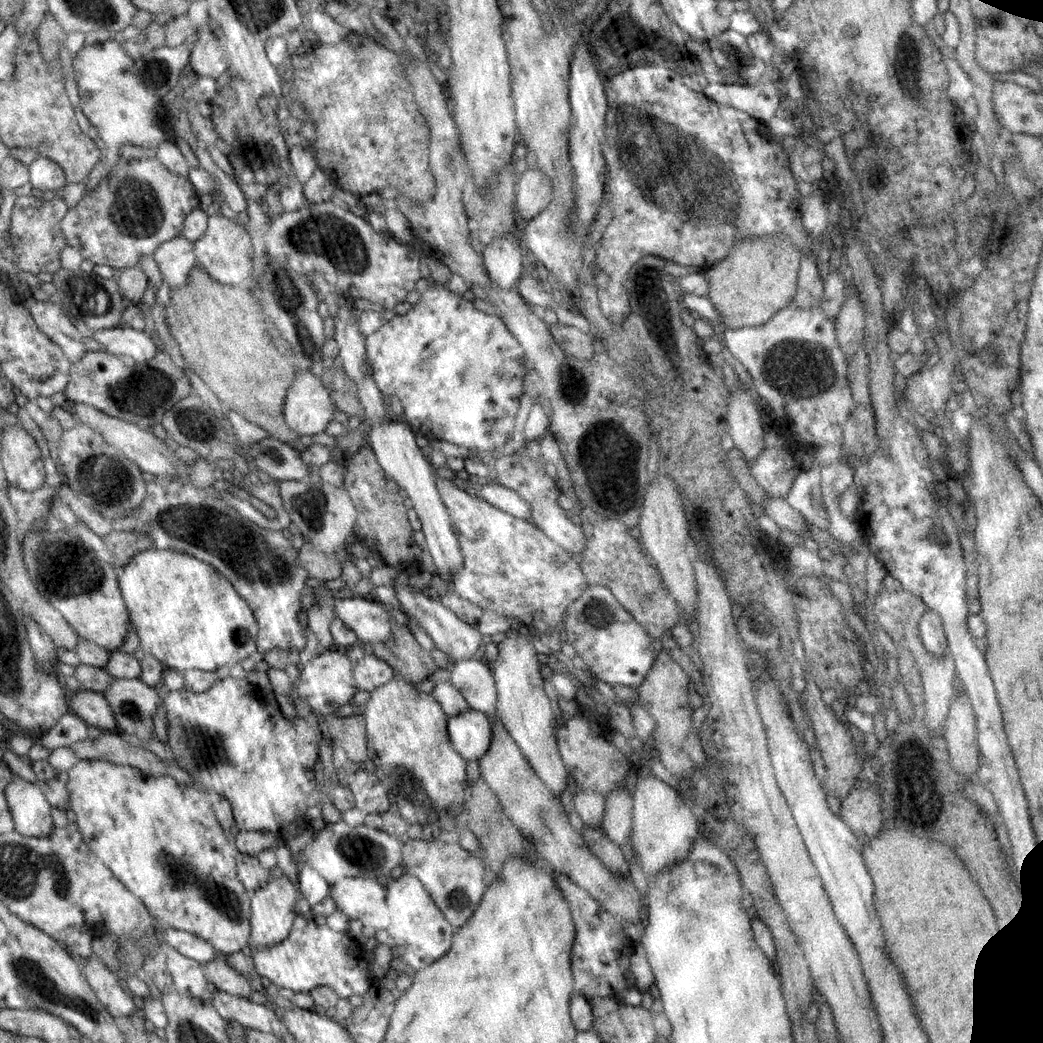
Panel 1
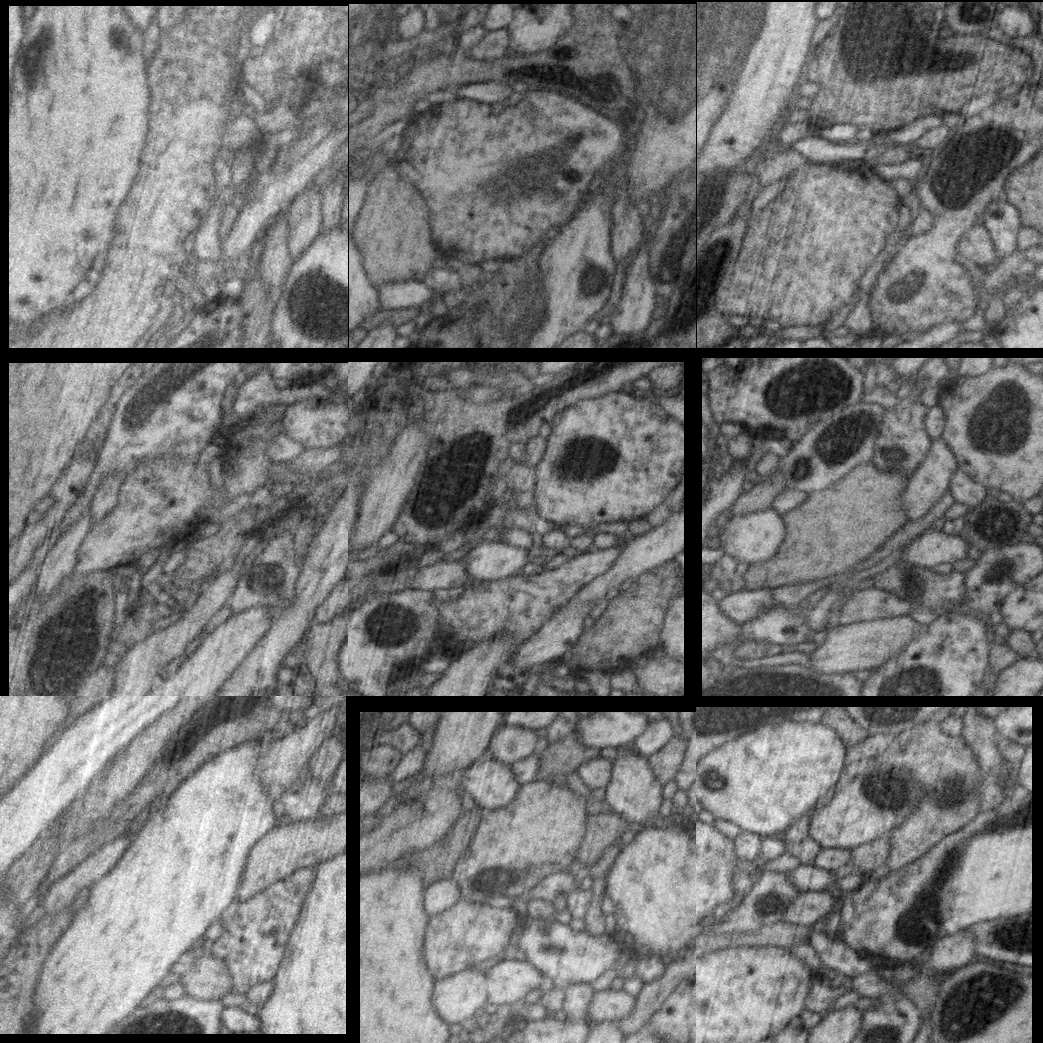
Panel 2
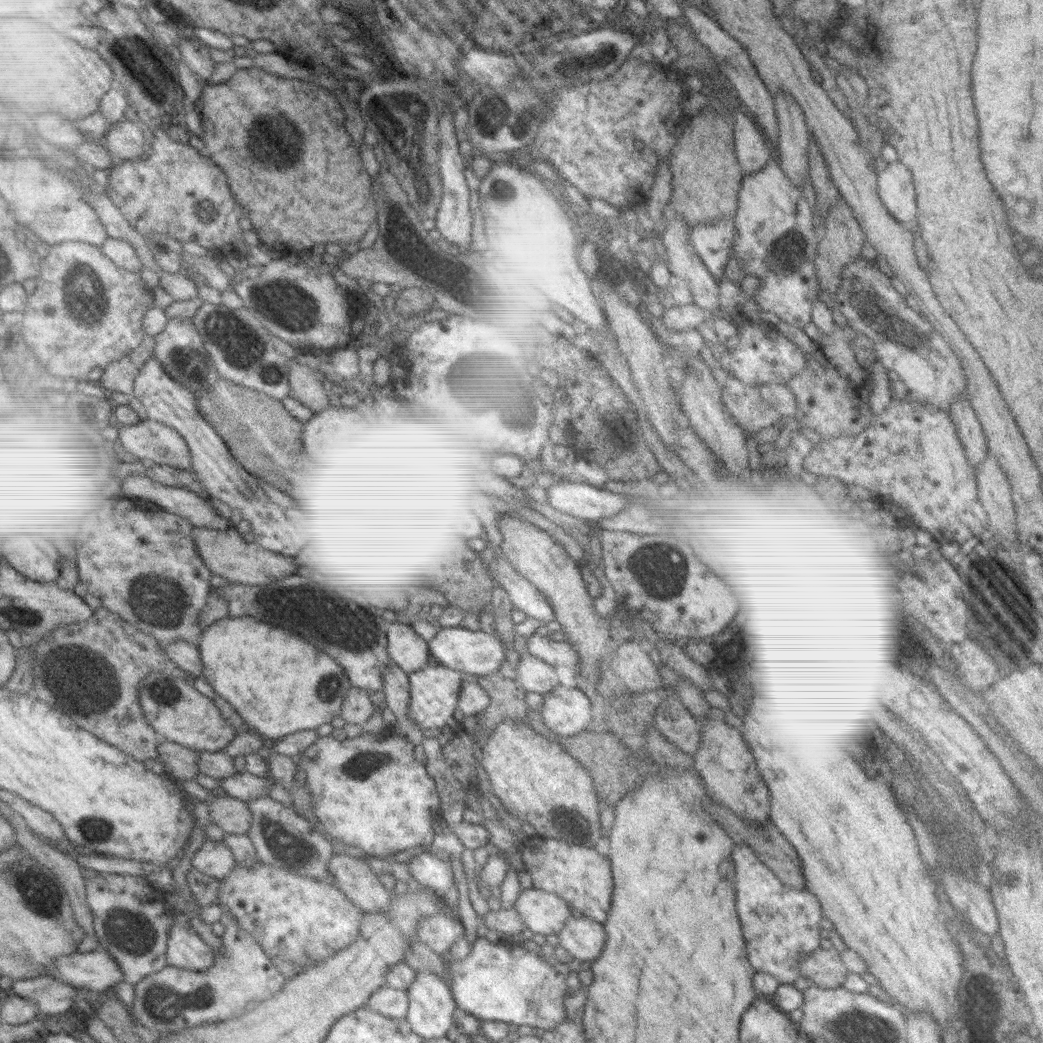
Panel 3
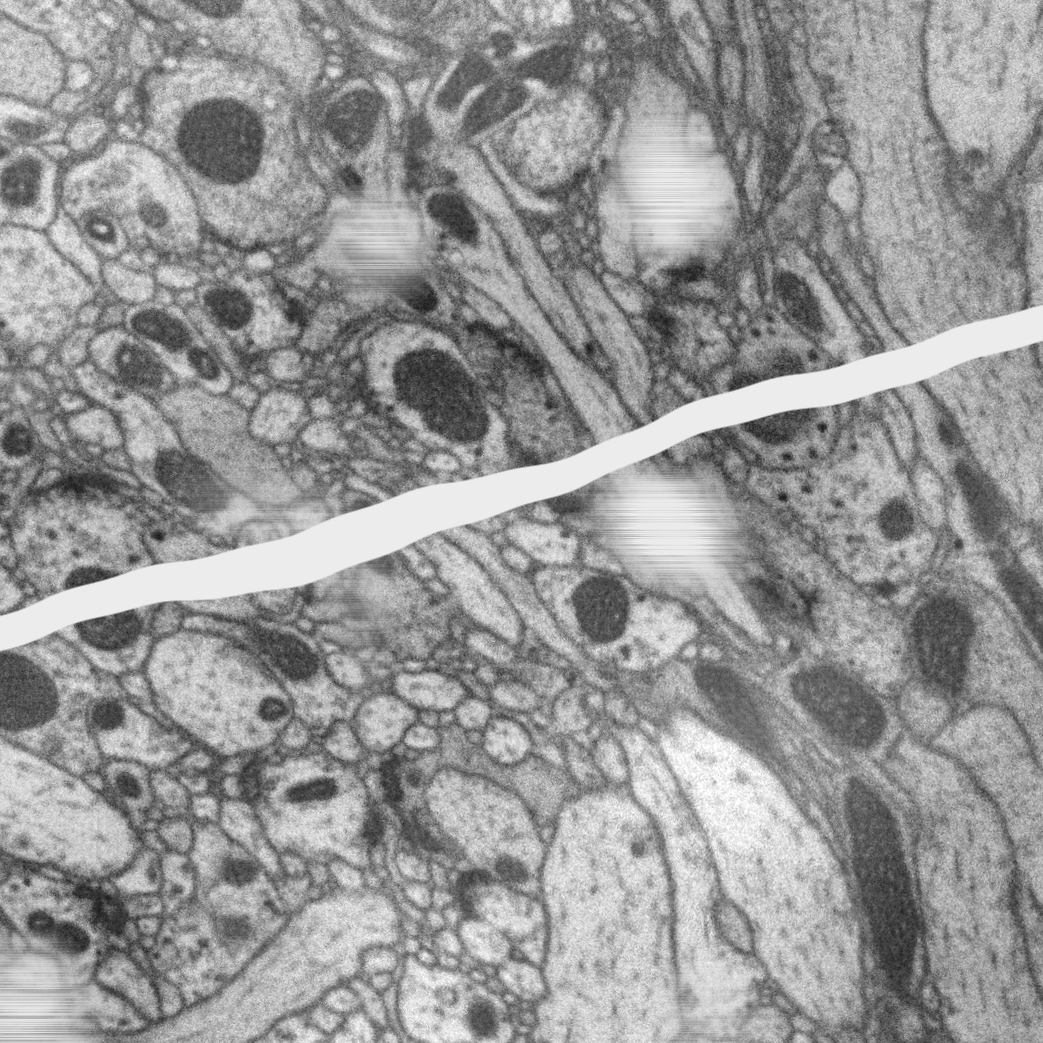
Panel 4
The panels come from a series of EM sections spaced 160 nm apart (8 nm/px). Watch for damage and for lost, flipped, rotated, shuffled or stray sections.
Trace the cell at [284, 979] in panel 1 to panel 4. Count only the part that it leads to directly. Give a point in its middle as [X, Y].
[445, 1009]

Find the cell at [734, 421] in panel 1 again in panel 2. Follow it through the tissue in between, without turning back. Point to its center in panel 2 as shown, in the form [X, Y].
[348, 378]

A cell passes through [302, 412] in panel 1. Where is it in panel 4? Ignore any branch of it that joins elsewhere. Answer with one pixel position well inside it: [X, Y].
[277, 417]

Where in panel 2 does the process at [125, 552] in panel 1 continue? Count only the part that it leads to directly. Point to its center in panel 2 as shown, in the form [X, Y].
[838, 719]

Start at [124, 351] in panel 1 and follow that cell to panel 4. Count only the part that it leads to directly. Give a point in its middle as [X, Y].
[94, 425]

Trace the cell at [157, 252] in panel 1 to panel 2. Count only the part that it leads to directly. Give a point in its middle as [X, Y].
[930, 482]

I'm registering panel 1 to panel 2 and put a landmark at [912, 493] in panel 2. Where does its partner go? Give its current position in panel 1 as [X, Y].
[189, 303]

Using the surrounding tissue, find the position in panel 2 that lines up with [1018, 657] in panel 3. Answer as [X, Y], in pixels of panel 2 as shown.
[42, 677]

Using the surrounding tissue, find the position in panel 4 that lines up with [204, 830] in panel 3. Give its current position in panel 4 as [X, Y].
[134, 844]

